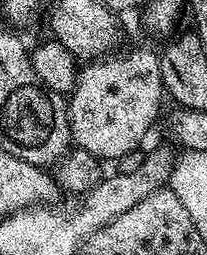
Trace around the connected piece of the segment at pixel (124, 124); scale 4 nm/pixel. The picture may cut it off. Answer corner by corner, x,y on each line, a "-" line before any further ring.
128,50
125,54
101,57
99,60
92,60
88,66
79,71
76,75
76,86
72,89
67,99
68,119
72,129
73,143
79,149
90,152
95,158
101,160
118,160
126,156
126,152
141,149
144,137
148,129
156,122
160,114
160,101
166,98
162,72
160,71
160,55
152,50

